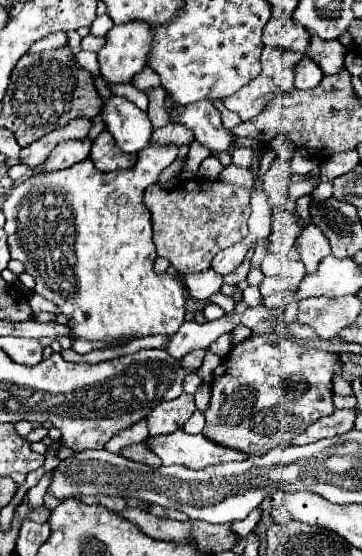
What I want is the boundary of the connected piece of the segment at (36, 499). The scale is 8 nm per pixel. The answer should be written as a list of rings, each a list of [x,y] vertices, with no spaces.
[[[51,470],[51,472],[45,472],[45,474],[43,474],[43,478],[39,480],[39,484],[27,492],[27,496],[25,496],[25,498],[27,498],[27,502],[29,502],[33,508],[43,506],[43,496],[45,496],[45,492],[47,492],[47,488],[49,488],[51,474],[53,474],[53,470]]]

